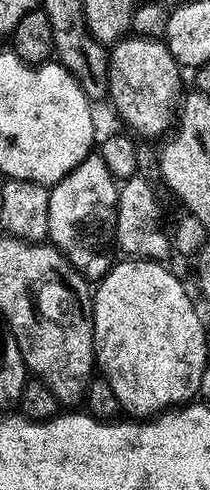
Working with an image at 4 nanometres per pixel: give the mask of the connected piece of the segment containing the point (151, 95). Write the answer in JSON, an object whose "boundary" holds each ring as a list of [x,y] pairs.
{"boundary":[[[125,37],[111,48],[108,57],[108,99],[137,136],[163,136],[173,126],[174,112],[182,95],[180,74],[180,64],[174,61],[163,41]]]}

